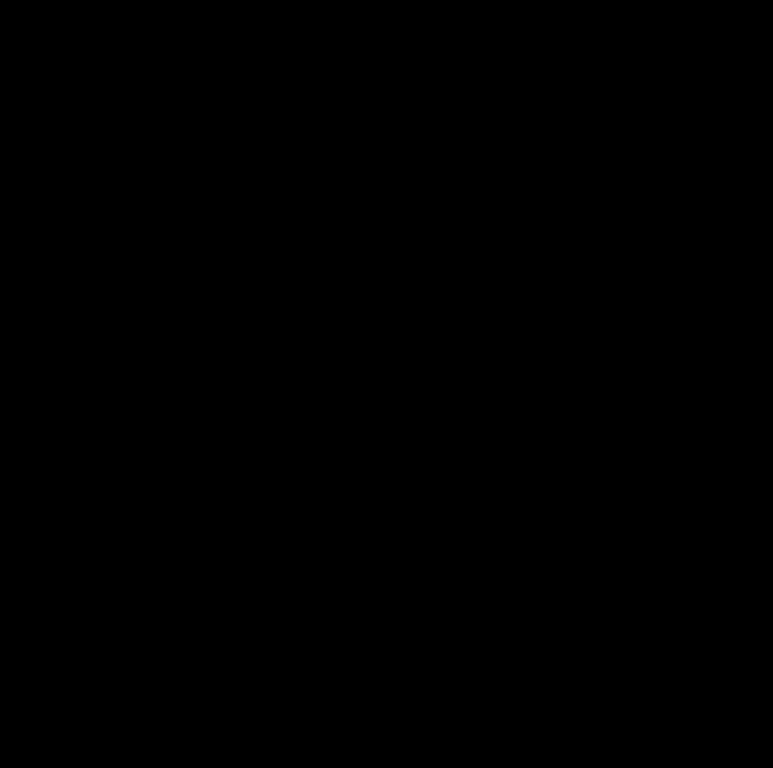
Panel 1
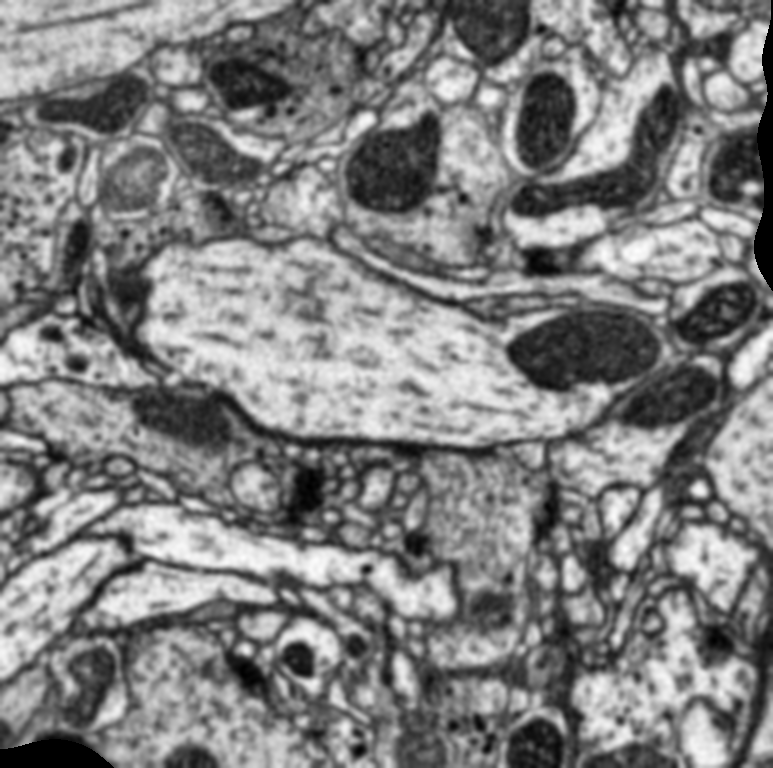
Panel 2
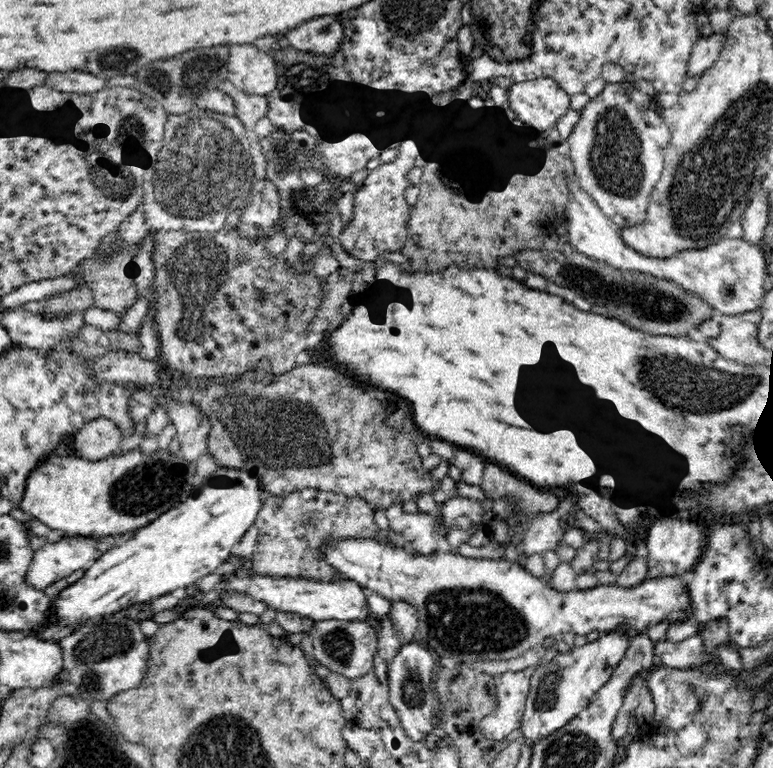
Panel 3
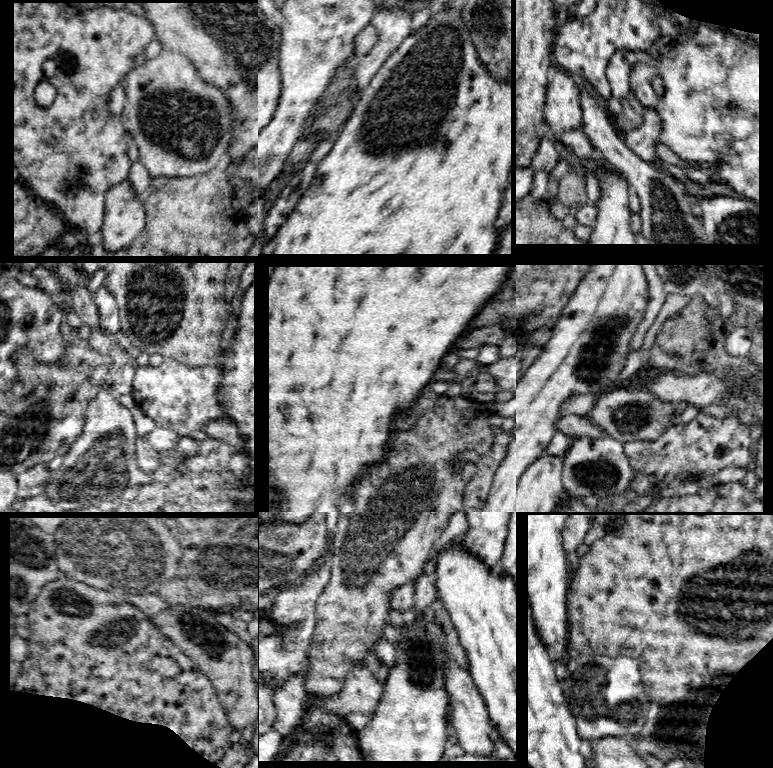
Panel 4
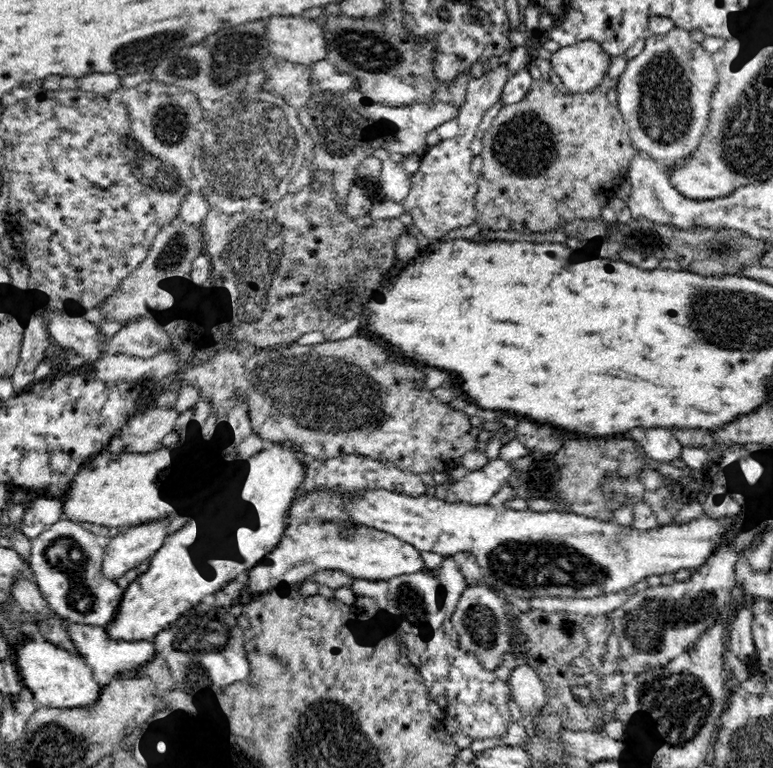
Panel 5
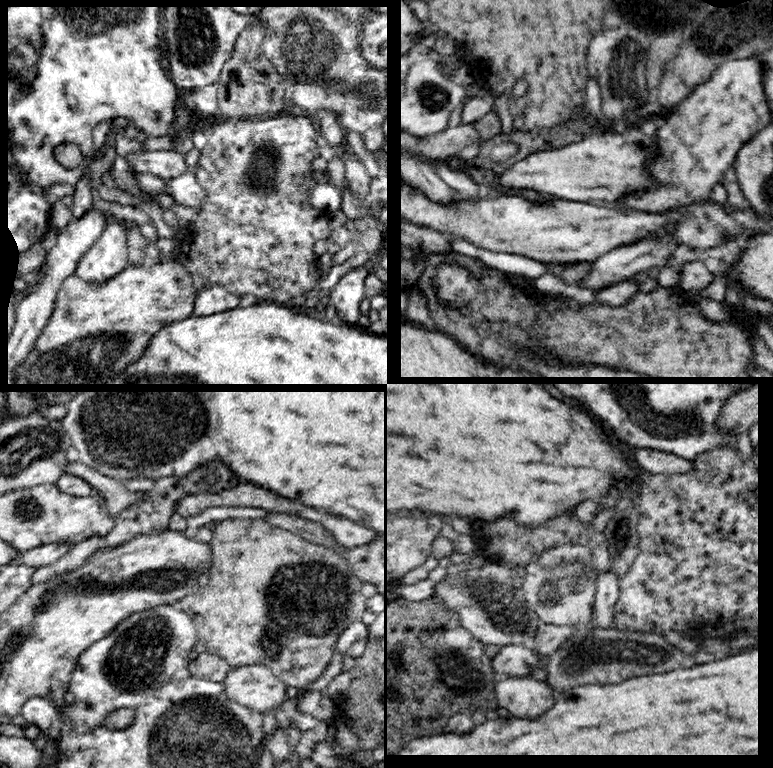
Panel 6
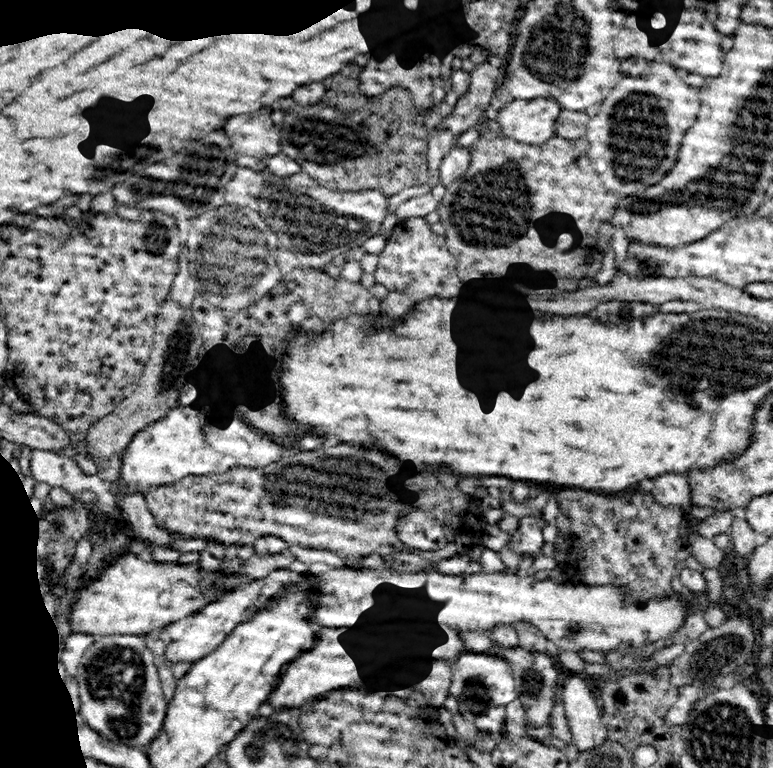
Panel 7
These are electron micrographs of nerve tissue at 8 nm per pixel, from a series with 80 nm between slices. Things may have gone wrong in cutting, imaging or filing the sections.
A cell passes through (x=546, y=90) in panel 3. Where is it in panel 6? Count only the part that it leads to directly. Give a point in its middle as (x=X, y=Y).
(x=251, y=684)

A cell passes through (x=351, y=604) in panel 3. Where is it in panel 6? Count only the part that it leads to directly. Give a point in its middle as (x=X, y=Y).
(x=602, y=166)

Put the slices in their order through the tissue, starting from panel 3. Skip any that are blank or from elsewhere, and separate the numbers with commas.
3, 5, 4, 7, 2, 6

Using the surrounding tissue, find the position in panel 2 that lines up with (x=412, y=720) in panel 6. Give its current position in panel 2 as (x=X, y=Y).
(x=280, y=30)

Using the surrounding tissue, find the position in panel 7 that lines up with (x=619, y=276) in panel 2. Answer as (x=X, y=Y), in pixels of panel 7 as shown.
(x=722, y=281)

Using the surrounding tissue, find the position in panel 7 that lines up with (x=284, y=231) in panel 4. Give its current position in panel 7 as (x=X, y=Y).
(x=600, y=322)

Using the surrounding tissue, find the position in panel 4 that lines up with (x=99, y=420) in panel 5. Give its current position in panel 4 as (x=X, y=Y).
(x=328, y=727)

